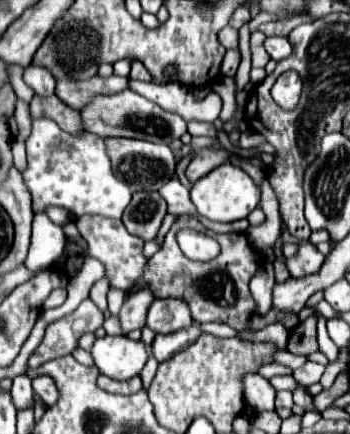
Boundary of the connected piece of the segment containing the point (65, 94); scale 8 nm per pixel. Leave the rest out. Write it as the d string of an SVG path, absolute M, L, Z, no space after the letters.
M96 75L90 81L78 81L78 83L76 81L56 83L58 99L78 111L82 111L98 95L116 95L124 89L128 89L128 79L118 75L112 75L108 79L102 79L100 75Z

